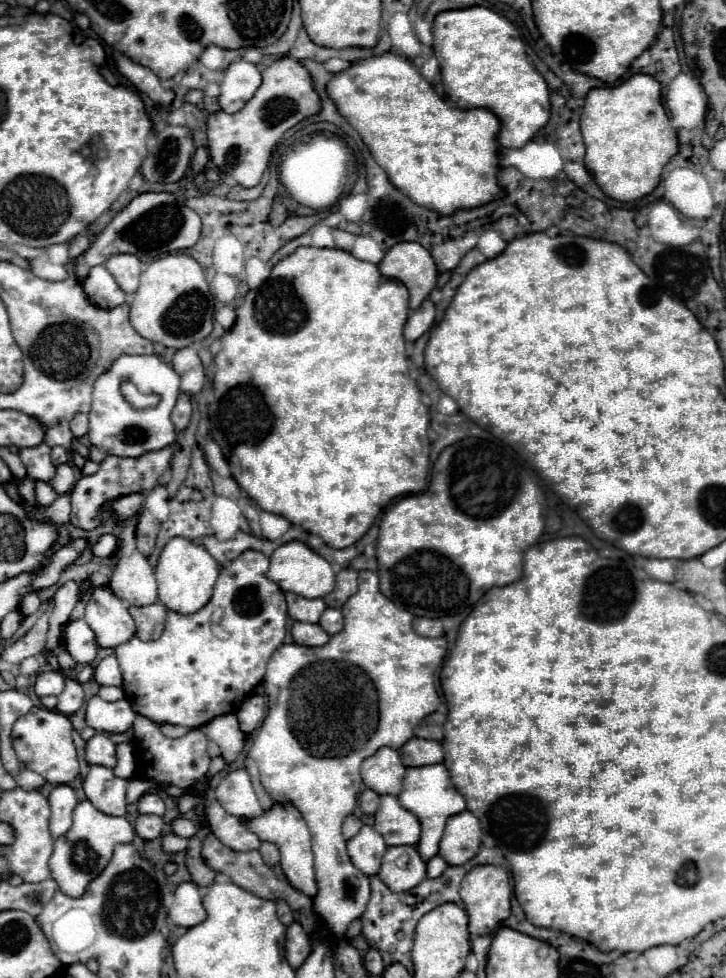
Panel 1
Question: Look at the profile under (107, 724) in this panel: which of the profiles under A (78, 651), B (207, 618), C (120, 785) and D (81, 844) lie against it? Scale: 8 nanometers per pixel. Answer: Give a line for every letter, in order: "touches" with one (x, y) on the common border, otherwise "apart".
A: apart
B: touches (132, 707)
C: apart
D: apart

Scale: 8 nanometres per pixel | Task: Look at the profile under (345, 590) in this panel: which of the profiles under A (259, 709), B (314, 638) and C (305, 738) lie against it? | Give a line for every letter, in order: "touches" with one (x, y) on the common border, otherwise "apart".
A: apart
B: apart
C: touches (355, 592)

